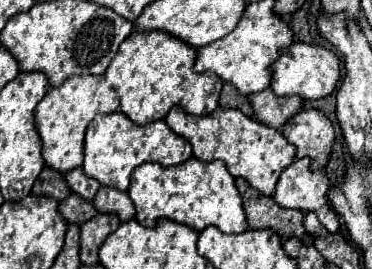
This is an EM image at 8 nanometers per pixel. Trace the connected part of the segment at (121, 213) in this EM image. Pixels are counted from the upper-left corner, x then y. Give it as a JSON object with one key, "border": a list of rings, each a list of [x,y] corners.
{"border":[[[101,188],[93,200],[99,214],[115,214],[121,222],[129,222],[133,214],[133,202],[127,192],[119,192],[113,188]]]}

